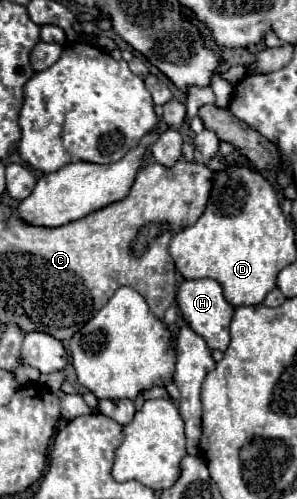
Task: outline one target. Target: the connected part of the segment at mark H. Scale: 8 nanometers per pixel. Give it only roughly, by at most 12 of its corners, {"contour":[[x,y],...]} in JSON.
{"contour":[[211,278],[183,280],[177,304],[211,350],[229,346],[233,306]]}

